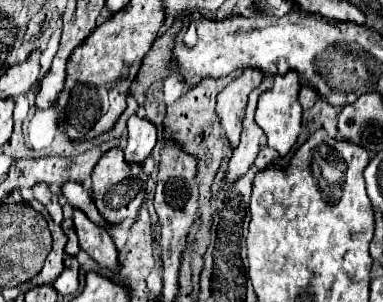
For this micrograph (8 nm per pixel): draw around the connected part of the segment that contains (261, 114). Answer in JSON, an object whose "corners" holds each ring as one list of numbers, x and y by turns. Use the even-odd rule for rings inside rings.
{"corners":[[290,71,286,75,276,75,272,89,264,91,258,99,258,109,256,109,256,123,264,129,268,137,268,145,274,147,280,155,286,155,298,135,300,135,300,121,302,121,302,107,298,103,298,91,300,91,300,79,296,71]]}

